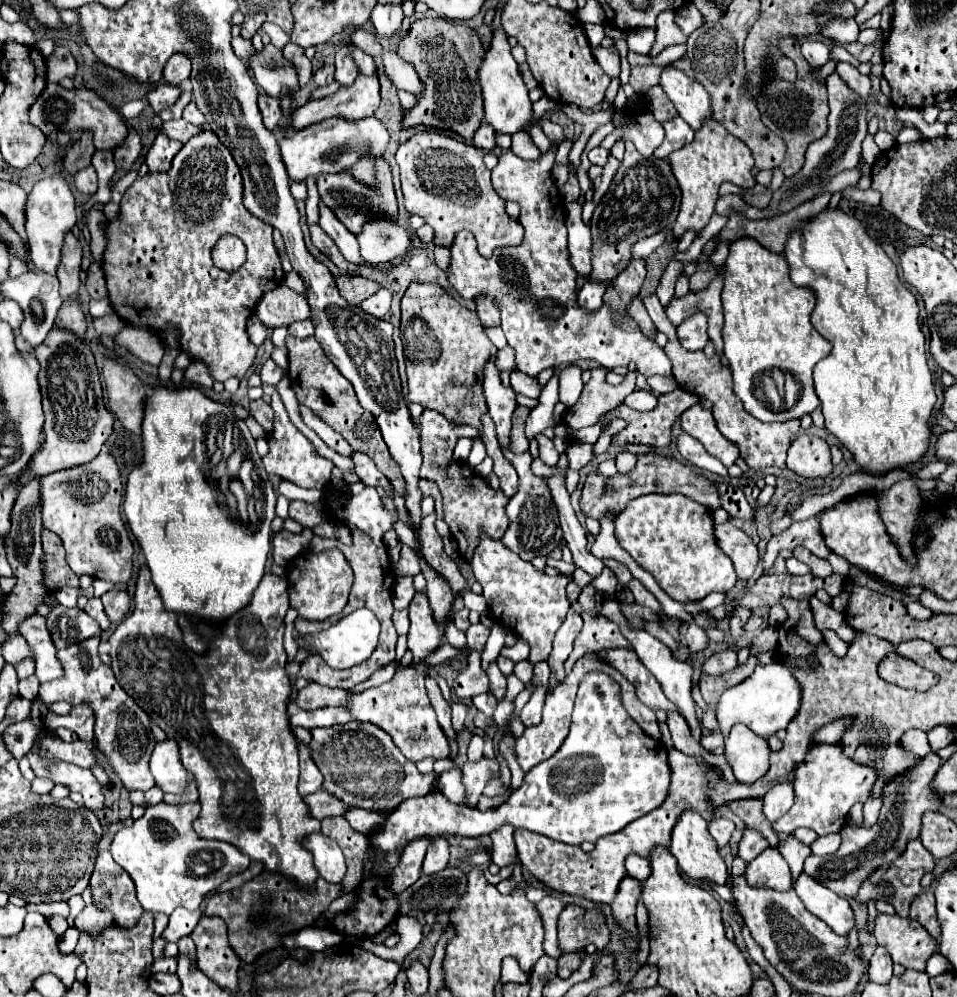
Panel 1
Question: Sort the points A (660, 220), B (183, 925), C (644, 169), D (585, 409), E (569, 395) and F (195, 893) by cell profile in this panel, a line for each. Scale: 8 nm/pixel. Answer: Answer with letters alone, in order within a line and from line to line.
A C
B
D
E
F

